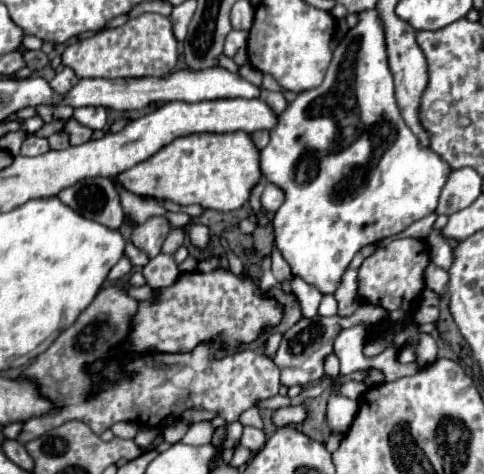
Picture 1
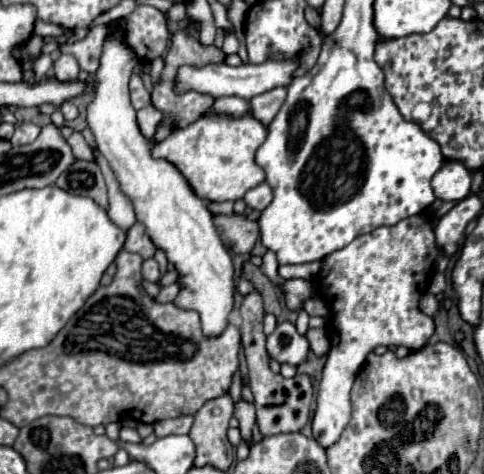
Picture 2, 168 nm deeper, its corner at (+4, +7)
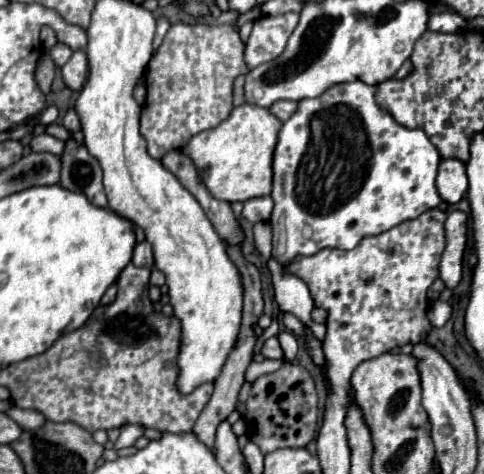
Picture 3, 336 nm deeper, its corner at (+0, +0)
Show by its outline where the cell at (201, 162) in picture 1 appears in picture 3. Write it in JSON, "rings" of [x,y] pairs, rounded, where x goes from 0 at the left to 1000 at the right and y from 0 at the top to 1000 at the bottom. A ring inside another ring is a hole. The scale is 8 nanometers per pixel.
{"rings":[[[504,217],[483,226],[475,247],[450,268],[401,285],[380,323],[397,331],[430,403],[455,424],[512,424],[558,411],[562,403],[562,331],[583,255],[554,230]]]}

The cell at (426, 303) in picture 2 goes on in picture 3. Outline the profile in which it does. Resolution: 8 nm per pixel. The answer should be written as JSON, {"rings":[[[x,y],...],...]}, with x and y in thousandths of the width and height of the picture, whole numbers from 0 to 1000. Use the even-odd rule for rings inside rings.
{"rings":[[[897,635],[893,643],[888,643],[888,652],[884,652],[884,673],[888,673],[888,681],[893,686],[901,686],[901,690],[913,690],[926,673],[930,673],[930,660],[934,660],[934,652],[930,652],[930,643],[921,639],[921,635]]]}

